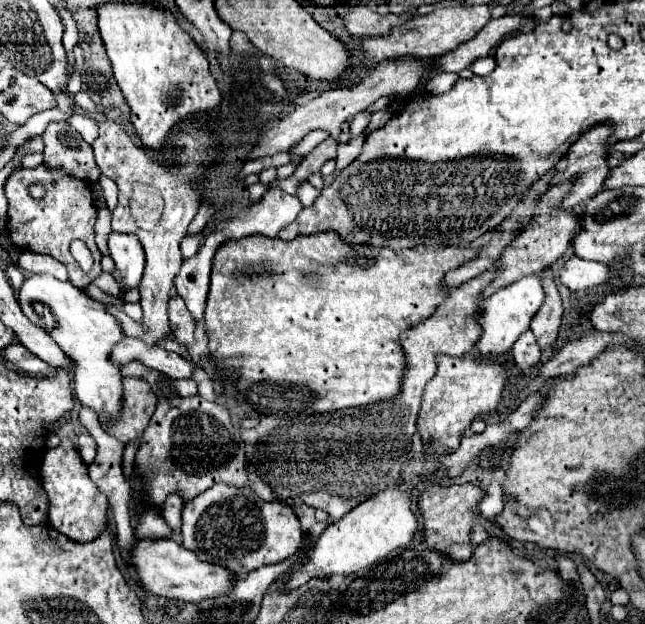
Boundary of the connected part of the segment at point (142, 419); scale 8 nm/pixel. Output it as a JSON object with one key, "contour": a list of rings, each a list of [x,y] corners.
{"contour":[[[124,377],[123,388],[123,412],[109,428],[109,434],[127,444],[143,436],[143,430],[153,416],[157,398],[151,392],[149,384],[139,378]]]}

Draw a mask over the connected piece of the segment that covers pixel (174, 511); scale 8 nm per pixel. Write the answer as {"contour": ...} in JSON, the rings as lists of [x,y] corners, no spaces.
{"contour":[[[171,494],[167,496],[161,514],[165,518],[165,522],[173,528],[173,538],[179,540],[179,530],[181,530],[181,510],[183,510],[183,498],[179,494]]]}

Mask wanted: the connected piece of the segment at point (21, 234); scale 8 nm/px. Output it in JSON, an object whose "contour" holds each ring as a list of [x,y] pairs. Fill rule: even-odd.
{"contour":[[[41,164],[33,170],[19,168],[17,172],[13,172],[5,184],[5,196],[9,200],[7,228],[9,228],[9,238],[15,246],[19,246],[21,250],[27,250],[27,252],[47,254],[47,256],[59,260],[69,272],[69,282],[79,286],[79,264],[73,260],[73,256],[69,252],[69,242],[73,238],[79,238],[87,244],[87,248],[91,250],[93,260],[95,260],[93,268],[85,274],[85,280],[87,278],[95,280],[101,274],[101,252],[95,244],[95,234],[93,234],[97,210],[93,206],[93,196],[91,196],[89,184],[85,184],[83,180],[71,178],[71,176],[63,174],[61,170],[51,170]],[[29,182],[41,184],[45,188],[45,196],[33,198],[29,194]]]}

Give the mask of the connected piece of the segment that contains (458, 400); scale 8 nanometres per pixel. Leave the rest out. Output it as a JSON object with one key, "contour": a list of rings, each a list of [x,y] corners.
{"contour":[[[475,354],[465,356],[437,356],[437,374],[425,386],[423,404],[417,420],[423,444],[429,452],[453,452],[461,444],[461,434],[471,422],[487,412],[497,410],[507,382],[505,360],[479,360]]]}

